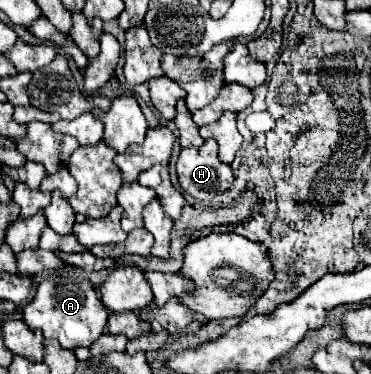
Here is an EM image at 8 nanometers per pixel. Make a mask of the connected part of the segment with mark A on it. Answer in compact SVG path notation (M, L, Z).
M64 265L64 269L44 275L38 283L34 299L22 309L22 319L32 331L40 329L46 339L58 339L64 349L90 347L104 333L108 315L110 311L100 301L96 287L72 265Z

